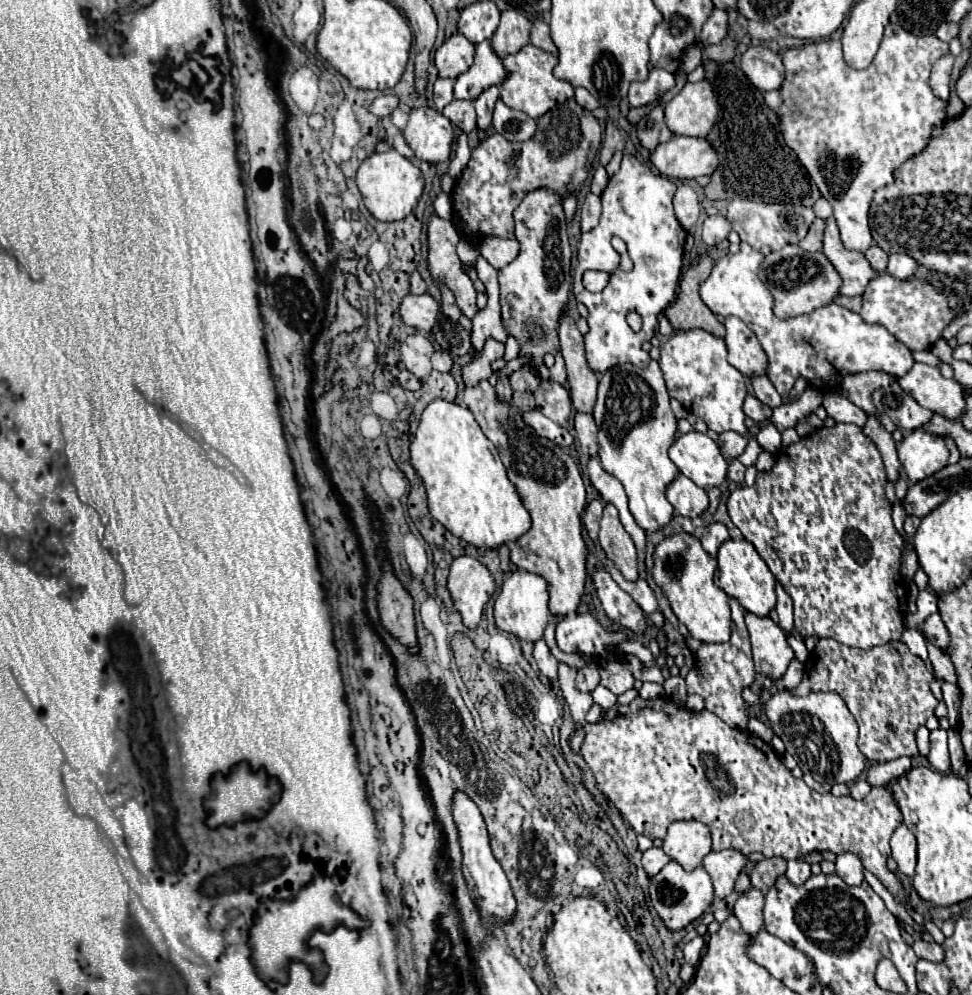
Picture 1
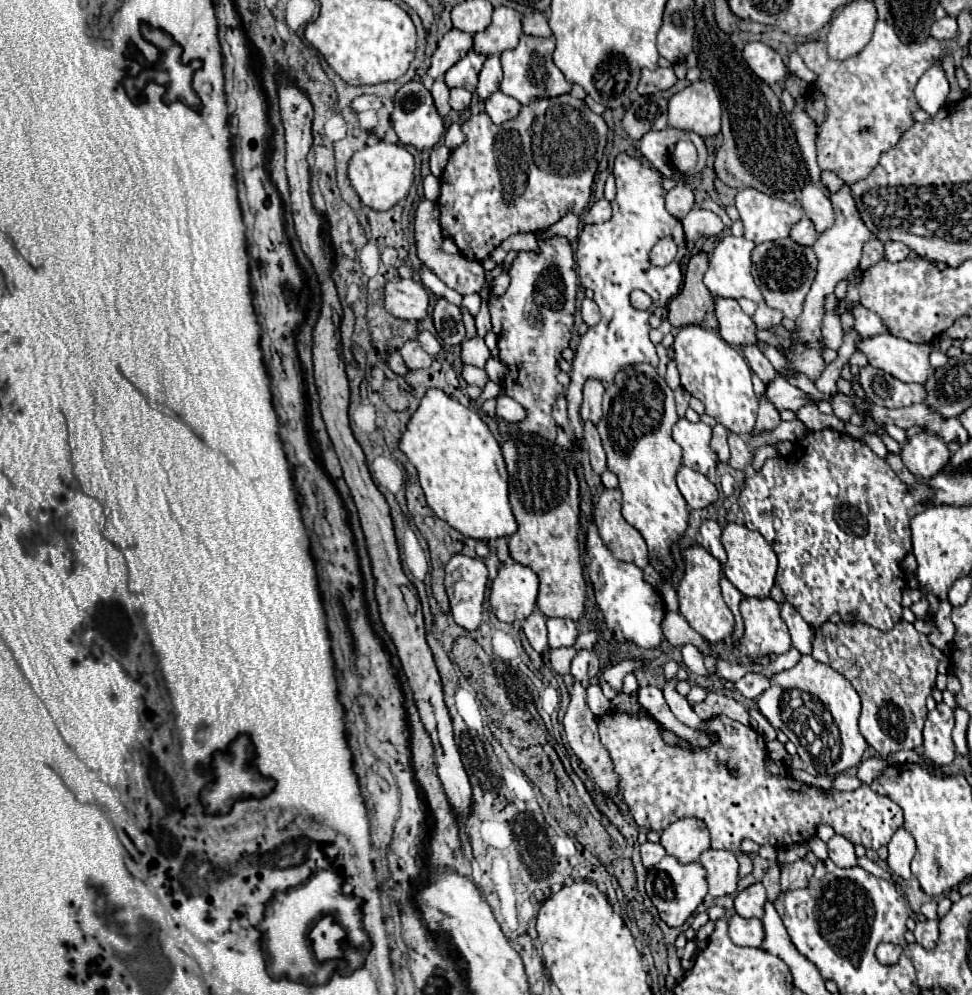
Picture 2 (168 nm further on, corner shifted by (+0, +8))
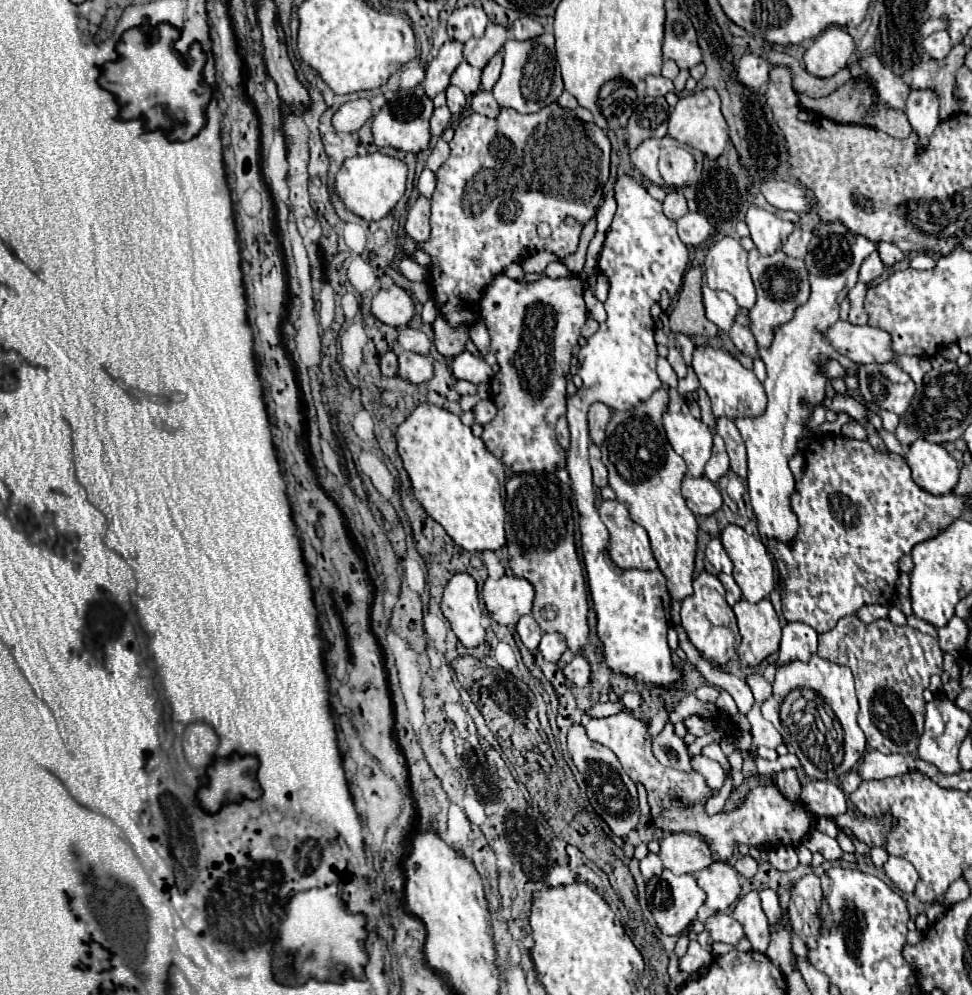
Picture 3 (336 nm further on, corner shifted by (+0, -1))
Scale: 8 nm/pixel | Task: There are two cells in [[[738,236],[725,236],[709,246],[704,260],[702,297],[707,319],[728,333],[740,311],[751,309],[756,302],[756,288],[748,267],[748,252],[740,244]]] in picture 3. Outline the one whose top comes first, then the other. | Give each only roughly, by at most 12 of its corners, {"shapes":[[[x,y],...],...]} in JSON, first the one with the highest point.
{"shapes":[[[738,236],[709,246],[704,279],[735,297],[742,311],[756,302],[748,252]],[[702,283],[707,319],[728,333],[740,307],[732,294]]]}

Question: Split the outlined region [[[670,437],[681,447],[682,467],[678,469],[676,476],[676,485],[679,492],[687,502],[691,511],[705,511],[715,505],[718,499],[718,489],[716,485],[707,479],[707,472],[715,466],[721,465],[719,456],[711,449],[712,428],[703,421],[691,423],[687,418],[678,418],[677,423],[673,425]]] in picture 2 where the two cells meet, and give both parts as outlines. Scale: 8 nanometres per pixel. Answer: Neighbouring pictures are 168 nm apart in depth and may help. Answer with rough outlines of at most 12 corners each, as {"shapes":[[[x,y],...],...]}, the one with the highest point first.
{"shapes":[[[678,418],[670,437],[682,466],[707,476],[721,465],[711,449],[712,428]],[[689,467],[678,469],[676,485],[691,511],[718,499],[716,485]]]}

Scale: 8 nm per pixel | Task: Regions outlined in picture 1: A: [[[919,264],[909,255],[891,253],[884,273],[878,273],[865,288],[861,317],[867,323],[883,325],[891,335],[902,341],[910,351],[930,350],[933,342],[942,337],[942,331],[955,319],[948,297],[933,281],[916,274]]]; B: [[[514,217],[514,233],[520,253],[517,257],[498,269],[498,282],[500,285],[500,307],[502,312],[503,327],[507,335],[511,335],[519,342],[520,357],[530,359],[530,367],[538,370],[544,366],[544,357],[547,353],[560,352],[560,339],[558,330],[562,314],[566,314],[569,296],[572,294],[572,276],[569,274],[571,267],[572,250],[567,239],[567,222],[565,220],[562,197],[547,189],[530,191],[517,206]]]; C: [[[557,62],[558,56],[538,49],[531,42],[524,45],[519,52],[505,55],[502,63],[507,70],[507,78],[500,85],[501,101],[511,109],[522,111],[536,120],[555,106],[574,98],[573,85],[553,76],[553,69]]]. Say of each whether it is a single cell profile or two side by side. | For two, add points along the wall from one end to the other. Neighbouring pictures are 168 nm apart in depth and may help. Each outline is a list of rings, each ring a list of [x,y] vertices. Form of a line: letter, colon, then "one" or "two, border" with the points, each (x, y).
A: two, border (886, 272), (901, 279), (916, 275)
B: one
C: one

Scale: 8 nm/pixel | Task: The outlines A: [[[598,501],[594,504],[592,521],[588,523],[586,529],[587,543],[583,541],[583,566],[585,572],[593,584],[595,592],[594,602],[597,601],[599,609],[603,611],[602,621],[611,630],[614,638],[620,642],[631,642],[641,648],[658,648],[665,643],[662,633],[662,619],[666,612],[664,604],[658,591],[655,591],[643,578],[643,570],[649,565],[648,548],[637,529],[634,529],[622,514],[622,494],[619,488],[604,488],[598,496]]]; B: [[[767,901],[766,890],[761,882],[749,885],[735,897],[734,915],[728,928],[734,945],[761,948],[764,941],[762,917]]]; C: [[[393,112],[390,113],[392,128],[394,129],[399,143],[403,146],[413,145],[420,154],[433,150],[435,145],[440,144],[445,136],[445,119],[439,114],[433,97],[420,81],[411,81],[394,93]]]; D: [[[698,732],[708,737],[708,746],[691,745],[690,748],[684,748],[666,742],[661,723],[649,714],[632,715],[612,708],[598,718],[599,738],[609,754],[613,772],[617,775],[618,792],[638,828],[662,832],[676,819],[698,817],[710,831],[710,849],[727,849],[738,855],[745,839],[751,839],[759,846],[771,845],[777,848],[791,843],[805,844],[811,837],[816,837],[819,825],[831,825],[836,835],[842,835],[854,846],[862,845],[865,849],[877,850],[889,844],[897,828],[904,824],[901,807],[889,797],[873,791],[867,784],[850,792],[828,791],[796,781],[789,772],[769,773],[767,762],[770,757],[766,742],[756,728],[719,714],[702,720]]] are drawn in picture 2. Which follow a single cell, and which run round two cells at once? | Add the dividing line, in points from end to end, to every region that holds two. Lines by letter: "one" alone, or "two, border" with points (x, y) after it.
A: two, border (591, 521), (594, 523), (604, 546), (616, 558), (625, 562), (632, 562), (641, 570)
B: two, border (734, 912), (745, 918), (755, 917), (761, 919)
C: one
D: one

